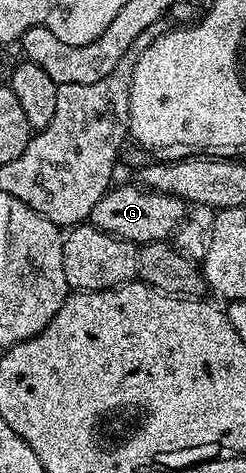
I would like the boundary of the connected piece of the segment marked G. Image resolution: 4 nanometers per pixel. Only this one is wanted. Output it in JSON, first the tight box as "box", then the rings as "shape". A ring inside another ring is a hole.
{"box":[88,182,186,246],"shape":[[[133,182],[119,184],[110,187],[105,196],[99,198],[99,202],[95,202],[95,210],[91,210],[88,223],[107,234],[130,240],[138,246],[156,240],[168,241],[176,233],[186,214],[185,201],[167,194],[159,194],[151,188],[143,188]]]}

